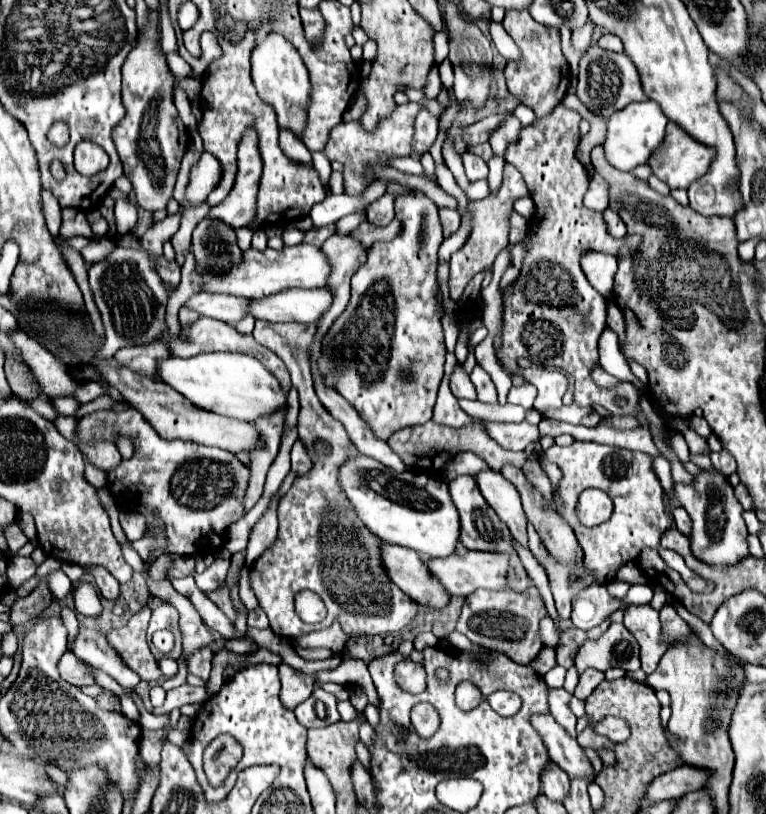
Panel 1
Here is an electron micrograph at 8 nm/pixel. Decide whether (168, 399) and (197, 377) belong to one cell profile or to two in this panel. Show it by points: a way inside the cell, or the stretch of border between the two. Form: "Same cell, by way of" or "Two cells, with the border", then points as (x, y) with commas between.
Two cells, with the border (160, 379), (169, 386), (172, 386), (177, 392), (183, 394), (185, 398), (188, 398), (200, 409), (210, 410), (229, 418), (254, 423)

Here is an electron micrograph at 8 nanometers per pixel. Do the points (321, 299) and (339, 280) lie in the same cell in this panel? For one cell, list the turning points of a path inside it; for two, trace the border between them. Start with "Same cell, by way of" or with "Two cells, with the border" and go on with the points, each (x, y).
Two cells, with the border (316, 323), (323, 317), (323, 314), (325, 314), (325, 312), (329, 310), (334, 300), (333, 293), (328, 288), (325, 287)

